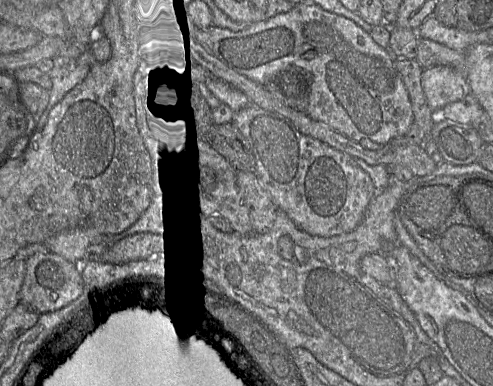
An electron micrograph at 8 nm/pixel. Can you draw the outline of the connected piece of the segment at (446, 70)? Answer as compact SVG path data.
M433 66L423 70L422 87L432 111L459 101L468 94L466 78L448 66Z

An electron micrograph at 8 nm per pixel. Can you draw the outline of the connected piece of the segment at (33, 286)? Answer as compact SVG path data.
M48 251L36 253L26 259L26 271L20 291L20 300L38 314L58 310L81 295L83 279L80 264L68 261Z

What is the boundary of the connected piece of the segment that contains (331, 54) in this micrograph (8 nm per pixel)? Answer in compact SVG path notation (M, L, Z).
M302 1L288 12L248 24L238 31L212 25L205 29L192 27L190 33L181 34L191 37L195 45L202 46L227 67L262 85L268 84L285 69L289 73L303 73L310 83L309 102L304 113L355 142L370 139L383 146L392 139L405 137L414 123L408 91L389 49L378 45L352 20L324 10L317 4Z

